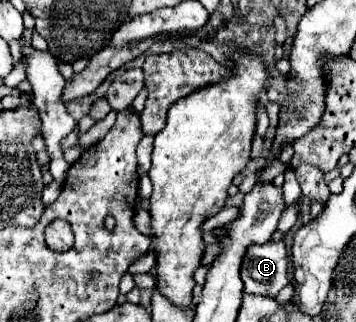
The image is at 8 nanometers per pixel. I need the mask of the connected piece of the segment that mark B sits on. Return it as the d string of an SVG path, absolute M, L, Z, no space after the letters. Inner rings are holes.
M280 239L262 245L248 245L240 275L246 293L276 297L278 291L290 283L286 243Z

